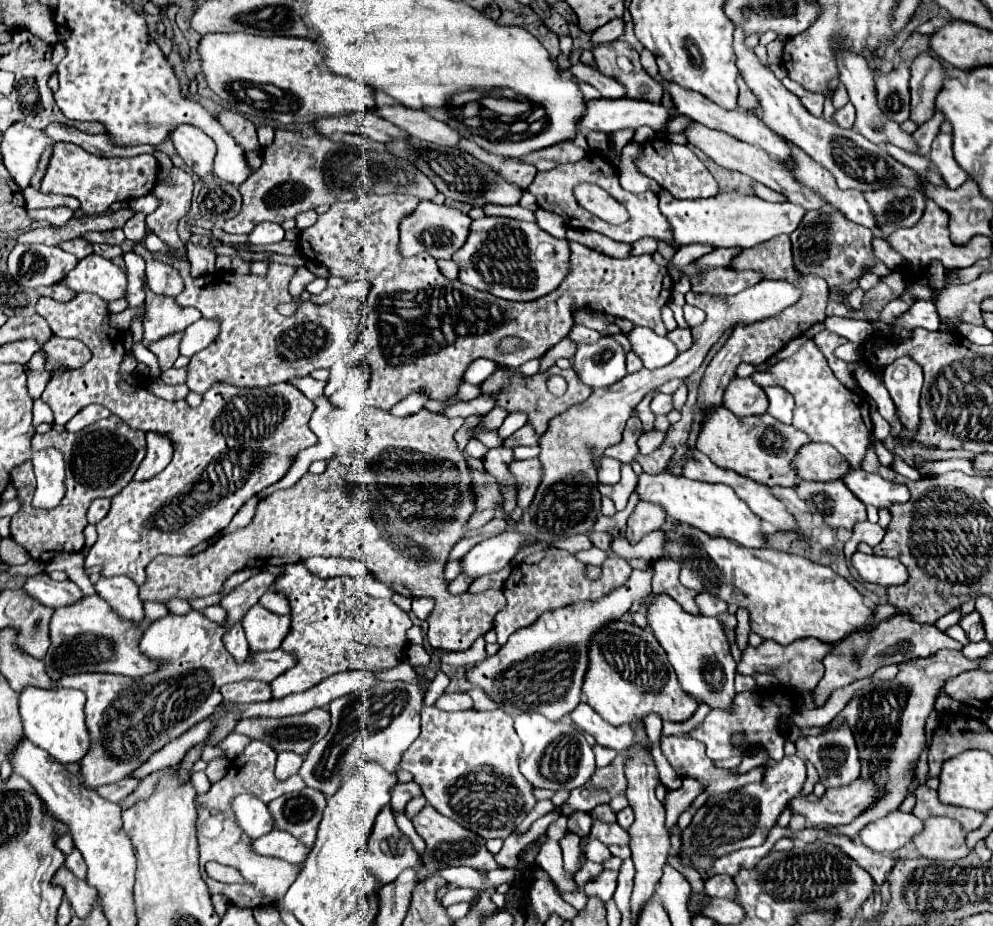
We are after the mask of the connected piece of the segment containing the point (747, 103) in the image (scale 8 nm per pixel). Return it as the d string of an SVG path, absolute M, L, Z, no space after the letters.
M738 77L738 89L740 89L740 95L738 95L738 107L742 107L744 111L760 109L756 97L752 95L752 91L748 89L748 85L746 85L746 81L744 81L742 77Z

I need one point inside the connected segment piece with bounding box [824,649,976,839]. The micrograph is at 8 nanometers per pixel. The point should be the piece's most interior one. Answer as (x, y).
(890, 736)

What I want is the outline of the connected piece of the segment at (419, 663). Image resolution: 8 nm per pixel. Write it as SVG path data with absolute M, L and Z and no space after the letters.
M408 645L407 647L404 653L404 661L407 662L408 658L408 662L412 667L424 667L430 662L431 657L426 652L423 645Z

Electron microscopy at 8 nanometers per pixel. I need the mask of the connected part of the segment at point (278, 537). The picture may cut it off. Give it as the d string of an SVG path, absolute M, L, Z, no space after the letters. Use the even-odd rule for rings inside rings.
M374 407L366 409L362 414L366 416L368 439L364 449L354 449L350 453L336 455L334 459L330 459L322 475L306 473L290 489L280 489L264 497L256 505L254 519L246 527L222 535L206 551L184 557L158 555L156 559L152 559L152 563L146 567L148 579L140 587L140 599L164 603L172 597L178 597L182 601L190 601L218 593L222 583L232 573L246 567L266 569L270 565L288 565L304 561L312 555L346 557L362 561L378 581L386 583L392 591L400 595L434 597L436 605L427 620L427 638L432 649L466 651L476 641L476 637L488 633L492 629L496 613L506 607L504 593L500 589L488 589L478 595L450 595L446 591L446 581L442 575L452 545L466 535L478 533L464 531L464 525L472 515L472 493L468 493L468 463L454 443L454 433L462 427L464 419L450 419L444 413L434 413L428 409L420 409L418 413L408 417L394 417L392 413ZM356 489L366 491L366 497L352 499Z

